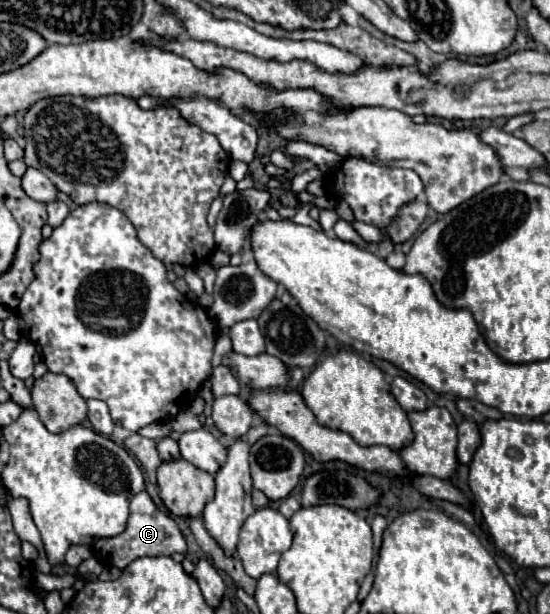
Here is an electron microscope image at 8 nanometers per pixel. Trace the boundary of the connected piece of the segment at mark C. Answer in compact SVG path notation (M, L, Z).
M140 491L132 497L130 517L128 517L128 525L126 525L124 533L94 543L94 553L98 557L102 557L108 565L118 567L118 569L124 569L136 557L144 557L144 555L160 557L160 555L172 555L176 551L186 553L186 541L184 541L180 529L176 527L176 523L154 505L154 501L150 499L150 495L146 491Z

